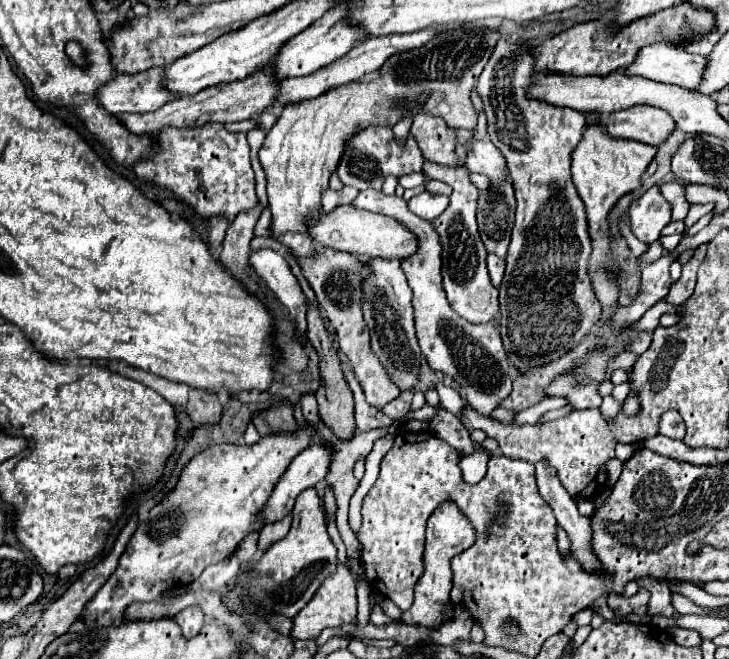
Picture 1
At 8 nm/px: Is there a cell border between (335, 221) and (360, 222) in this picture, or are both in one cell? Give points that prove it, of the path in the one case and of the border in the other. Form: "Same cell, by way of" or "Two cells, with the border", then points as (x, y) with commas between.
Same cell, by way of (347, 222)

